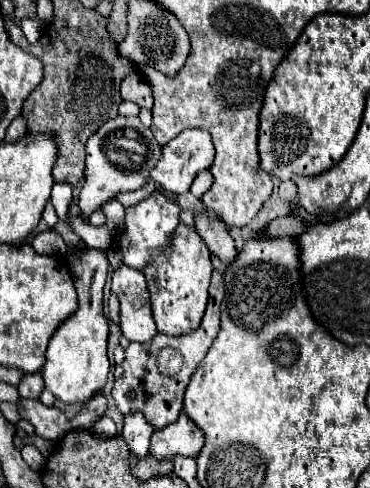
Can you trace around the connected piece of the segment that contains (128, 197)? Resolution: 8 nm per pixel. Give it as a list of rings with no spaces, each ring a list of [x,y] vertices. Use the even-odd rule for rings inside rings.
[[[150,180],[146,186],[142,186],[142,188],[138,188],[136,192],[120,192],[120,194],[116,194],[114,198],[124,206],[124,208],[128,208],[130,204],[136,204],[138,200],[142,200],[142,198],[146,198],[148,194],[152,194],[156,190],[156,184]]]

